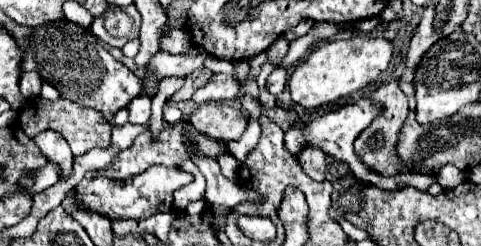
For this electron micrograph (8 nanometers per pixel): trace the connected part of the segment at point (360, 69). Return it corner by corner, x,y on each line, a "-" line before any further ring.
360,34
348,40
332,40
320,44
292,72
290,76
292,100
304,108
320,108
374,84
378,76
386,72
388,62
392,58
392,48
394,48
392,40
388,40
386,36
372,34

